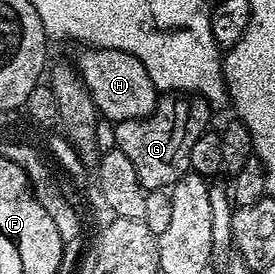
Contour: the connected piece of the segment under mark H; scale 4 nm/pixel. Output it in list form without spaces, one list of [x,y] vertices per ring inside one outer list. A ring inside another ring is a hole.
[[[82,48],[82,53],[75,60],[76,70],[81,75],[81,82],[89,89],[91,99],[95,103],[98,114],[102,118],[119,121],[139,121],[149,116],[153,108],[157,105],[155,98],[155,88],[152,79],[146,76],[144,65],[141,61],[131,59],[128,53],[118,53],[116,51],[100,51],[94,48]]]

